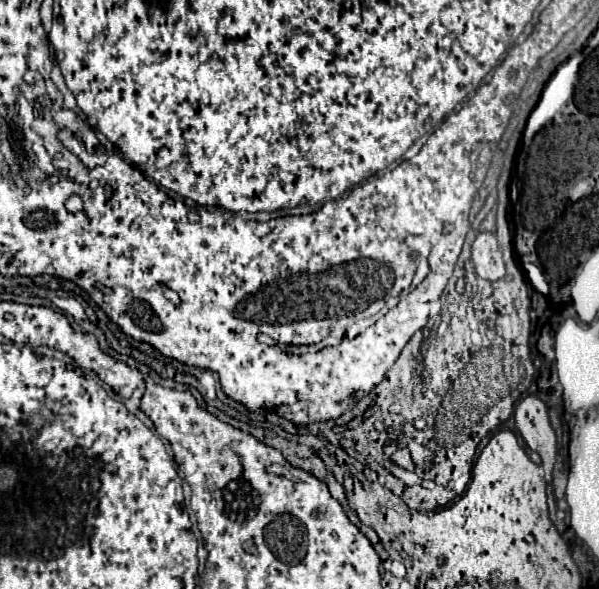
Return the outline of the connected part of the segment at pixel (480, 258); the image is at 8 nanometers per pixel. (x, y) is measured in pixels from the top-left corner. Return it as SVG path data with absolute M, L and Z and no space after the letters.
M491 232L477 234L471 246L471 260L479 278L501 280L505 276L505 262L497 244L497 238Z

